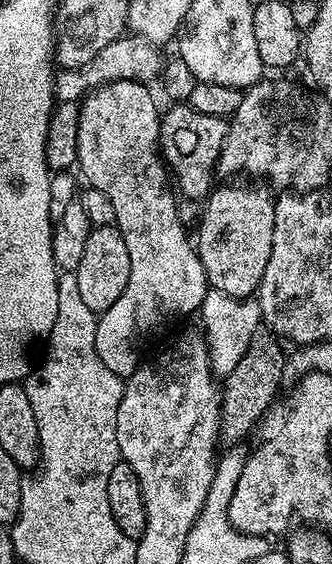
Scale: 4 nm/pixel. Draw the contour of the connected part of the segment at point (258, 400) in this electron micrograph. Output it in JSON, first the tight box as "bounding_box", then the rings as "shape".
{"bounding_box":[221,328,286,444],"shape":[[[262,328],[251,336],[251,344],[247,344],[247,352],[243,352],[243,360],[235,364],[235,368],[224,379],[221,392],[221,436],[225,444],[241,444],[253,430],[257,418],[277,398],[277,389],[285,382],[286,351],[281,351],[282,339],[268,328]]]}

